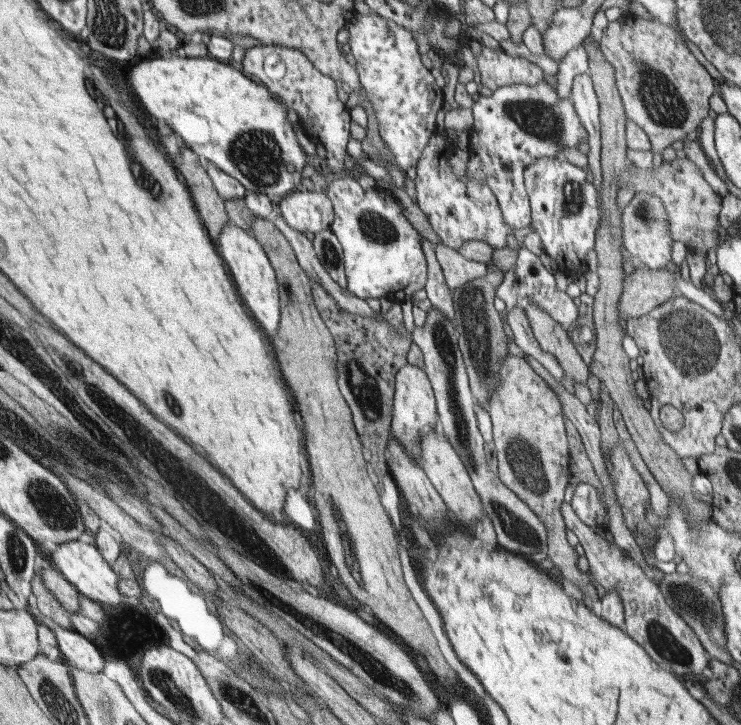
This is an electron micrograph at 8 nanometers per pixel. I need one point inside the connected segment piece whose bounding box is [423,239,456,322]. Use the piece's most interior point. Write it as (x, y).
(440, 296)

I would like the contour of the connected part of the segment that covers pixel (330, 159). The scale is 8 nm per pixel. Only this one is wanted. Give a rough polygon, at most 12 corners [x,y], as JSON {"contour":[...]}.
{"contour":[[246,50],[242,72],[266,84],[324,146],[340,177],[352,118],[338,82],[300,50]]}

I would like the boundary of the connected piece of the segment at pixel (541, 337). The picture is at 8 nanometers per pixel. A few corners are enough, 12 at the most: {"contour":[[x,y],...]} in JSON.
{"contour":[[523,307],[542,350],[568,378],[586,383],[589,369],[560,321]]}

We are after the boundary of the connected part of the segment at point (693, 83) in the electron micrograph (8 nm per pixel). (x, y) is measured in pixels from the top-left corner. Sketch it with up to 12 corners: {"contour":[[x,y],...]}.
{"contour":[[628,12],[599,36],[656,160],[717,88],[670,25]]}

